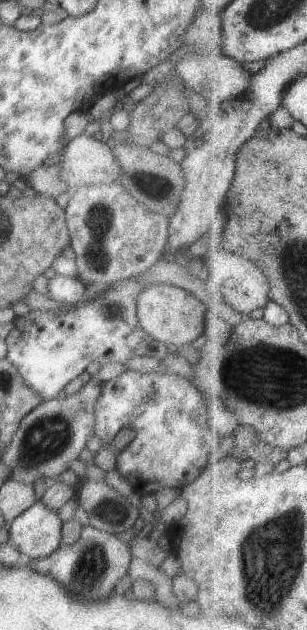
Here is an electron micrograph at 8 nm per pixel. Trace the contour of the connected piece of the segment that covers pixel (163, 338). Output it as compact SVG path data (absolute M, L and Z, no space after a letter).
M151 284L137 294L135 304L139 327L158 342L174 345L185 352L189 343L203 334L204 318L208 309L186 290L175 288L175 286L165 286L165 284Z

